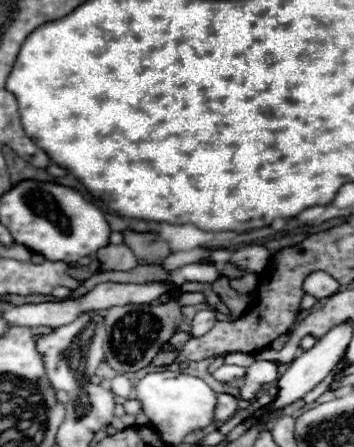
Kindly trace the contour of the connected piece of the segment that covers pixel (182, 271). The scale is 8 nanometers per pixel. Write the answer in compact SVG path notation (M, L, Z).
M188 264L188 266L182 266L178 270L172 270L170 272L170 282L174 286L186 282L186 280L198 280L198 282L214 282L216 276L218 276L218 268L214 264Z

